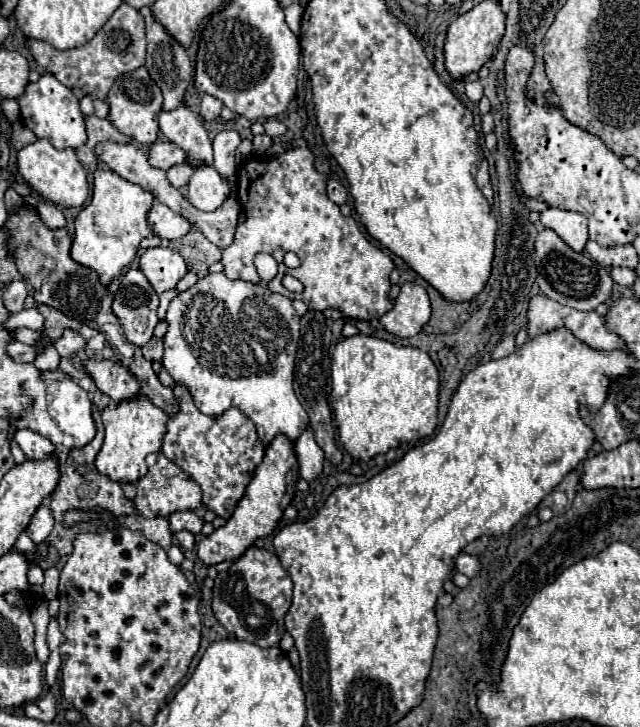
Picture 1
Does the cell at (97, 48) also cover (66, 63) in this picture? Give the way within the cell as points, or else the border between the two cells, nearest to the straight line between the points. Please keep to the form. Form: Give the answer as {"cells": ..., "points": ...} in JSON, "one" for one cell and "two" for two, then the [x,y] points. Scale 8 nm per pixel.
{"cells":"one","points":[[80,53]]}

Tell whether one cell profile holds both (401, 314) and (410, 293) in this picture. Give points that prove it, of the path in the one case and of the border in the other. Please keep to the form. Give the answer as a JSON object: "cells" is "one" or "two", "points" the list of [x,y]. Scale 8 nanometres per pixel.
{"cells":"one","points":[[409,305]]}

